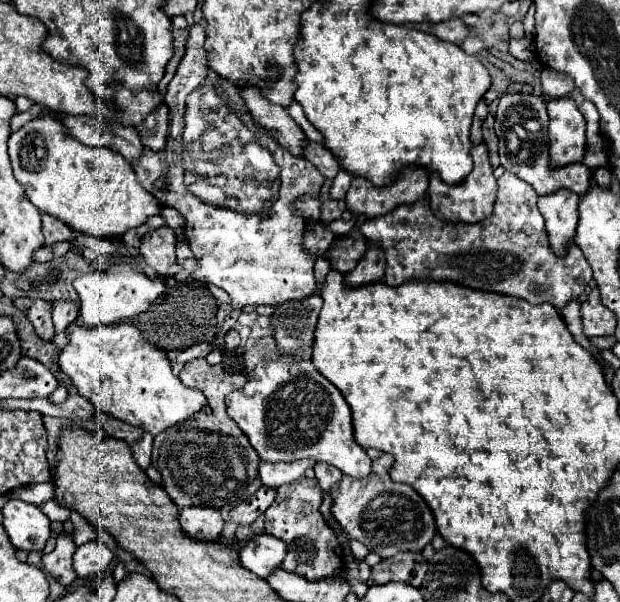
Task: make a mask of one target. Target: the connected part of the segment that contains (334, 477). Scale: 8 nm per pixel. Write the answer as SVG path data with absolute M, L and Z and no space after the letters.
M316 463L314 473L316 473L316 481L320 483L320 487L322 487L326 493L330 493L330 489L332 489L334 485L338 485L338 481L342 479L340 471L336 471L336 467L332 467L332 465L328 465L328 463Z

